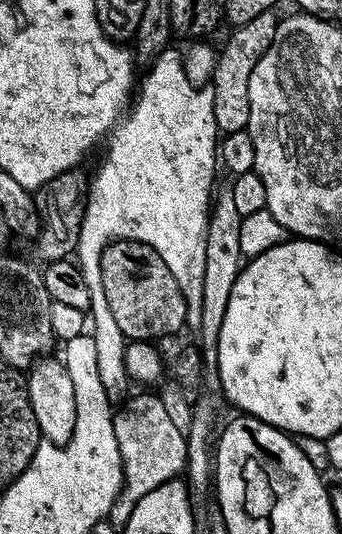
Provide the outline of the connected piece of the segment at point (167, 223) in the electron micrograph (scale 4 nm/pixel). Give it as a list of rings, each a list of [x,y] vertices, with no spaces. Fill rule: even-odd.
[[[166,50],[148,67],[145,91],[138,96],[133,111],[114,132],[109,151],[105,154],[105,163],[98,168],[97,175],[92,175],[91,193],[85,203],[85,219],[75,251],[75,261],[91,292],[91,337],[95,356],[99,356],[99,380],[111,404],[120,404],[130,397],[131,379],[125,367],[127,339],[123,332],[119,332],[119,324],[115,324],[115,316],[111,316],[111,308],[107,308],[107,296],[103,296],[101,254],[109,243],[128,240],[151,247],[163,264],[171,268],[171,276],[175,276],[175,284],[179,284],[179,292],[183,292],[183,300],[187,304],[186,323],[193,328],[200,324],[211,199],[215,194],[213,173],[219,170],[219,131],[215,124],[212,89],[194,86],[185,70],[182,55],[176,54],[175,50]]]

